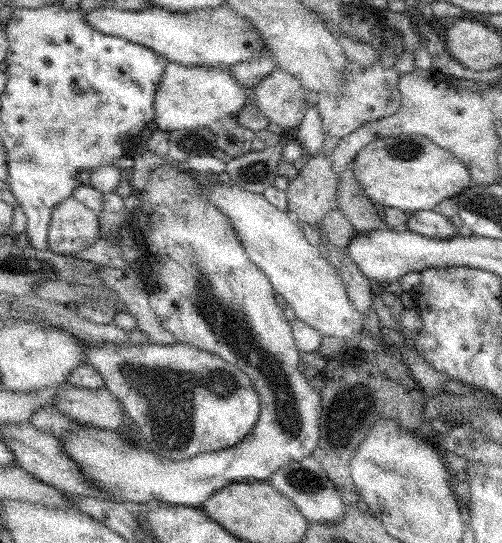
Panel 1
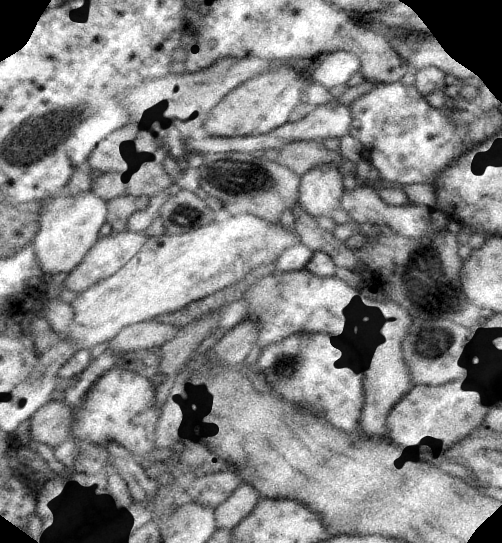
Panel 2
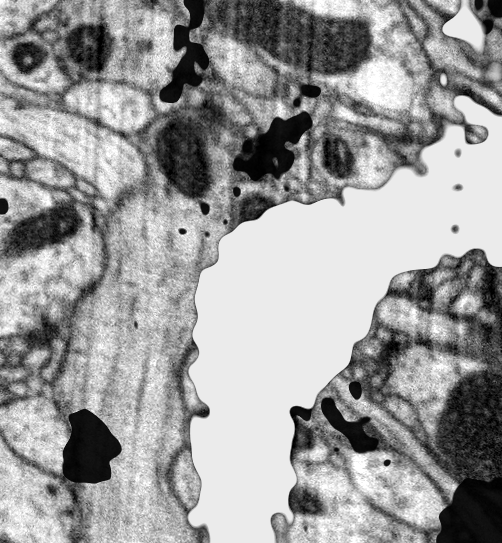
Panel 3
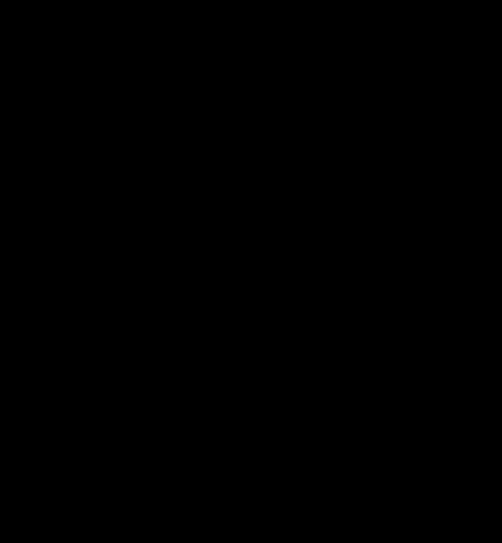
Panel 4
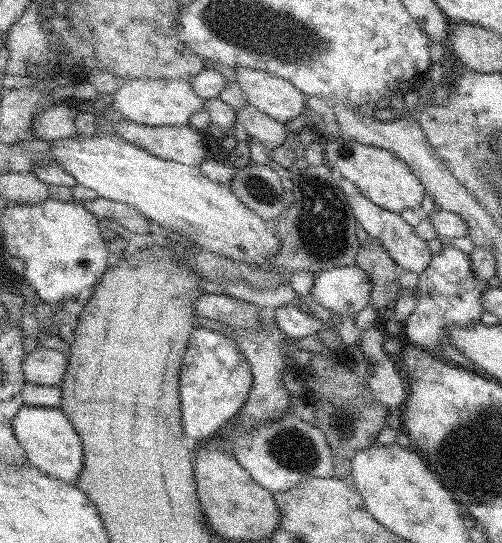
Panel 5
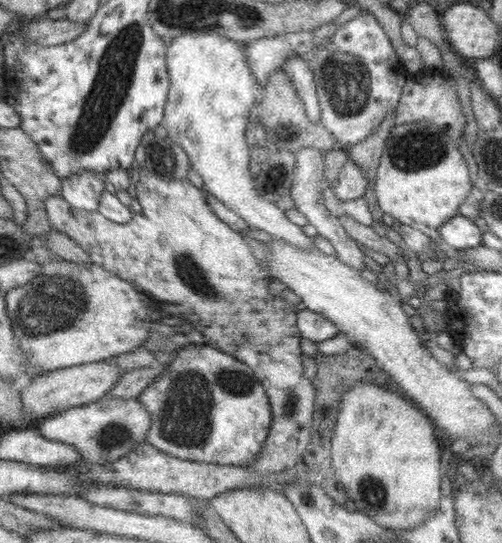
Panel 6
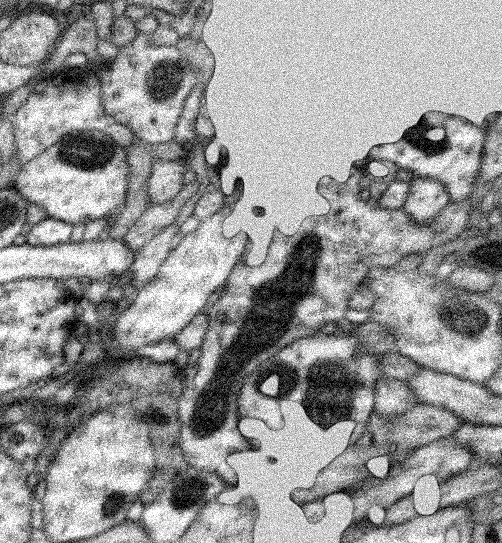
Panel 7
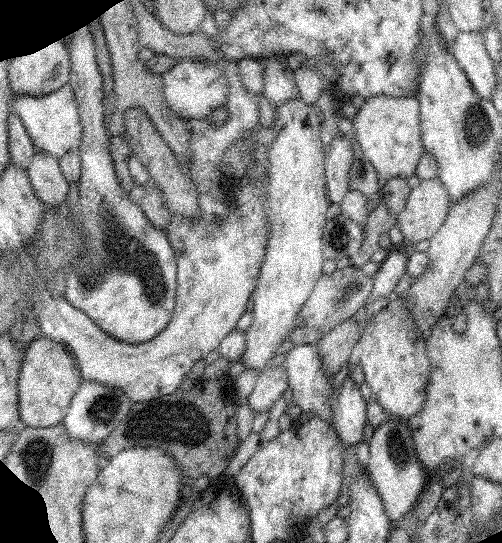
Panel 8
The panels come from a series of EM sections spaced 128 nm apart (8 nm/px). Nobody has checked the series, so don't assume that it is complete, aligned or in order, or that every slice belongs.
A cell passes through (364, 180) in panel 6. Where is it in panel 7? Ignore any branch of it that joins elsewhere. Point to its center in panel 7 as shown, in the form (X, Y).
(164, 178)

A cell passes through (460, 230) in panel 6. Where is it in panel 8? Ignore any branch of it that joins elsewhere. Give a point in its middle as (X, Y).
(350, 411)

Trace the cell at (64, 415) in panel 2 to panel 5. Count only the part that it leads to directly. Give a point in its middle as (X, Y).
(16, 188)

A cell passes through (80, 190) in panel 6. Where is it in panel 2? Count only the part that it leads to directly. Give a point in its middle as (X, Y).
(122, 404)

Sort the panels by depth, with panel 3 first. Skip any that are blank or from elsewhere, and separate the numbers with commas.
3, 5, 2, 8, 1, 7, 6

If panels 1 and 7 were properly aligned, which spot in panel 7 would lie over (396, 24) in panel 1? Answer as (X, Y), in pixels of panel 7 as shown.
(108, 20)

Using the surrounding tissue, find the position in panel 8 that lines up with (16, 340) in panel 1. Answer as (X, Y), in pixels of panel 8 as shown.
(76, 104)

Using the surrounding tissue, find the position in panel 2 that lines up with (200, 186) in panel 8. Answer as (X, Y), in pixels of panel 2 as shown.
(197, 350)

